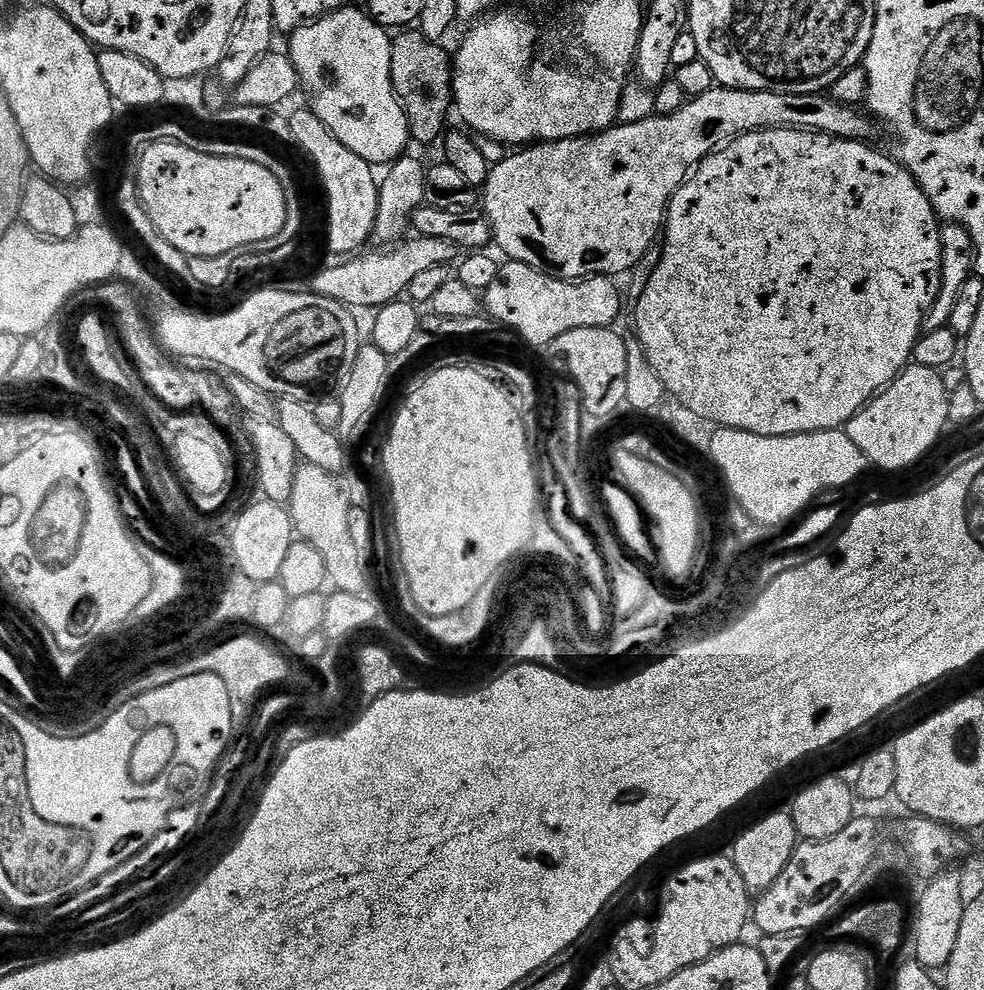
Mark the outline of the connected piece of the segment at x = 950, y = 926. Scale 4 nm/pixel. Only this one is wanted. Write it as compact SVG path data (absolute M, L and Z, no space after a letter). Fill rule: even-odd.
M941 871L923 885L920 897L916 900L916 913L910 916L911 955L923 968L929 970L947 969L950 954L954 954L954 945L958 943L958 930L962 926L962 914L966 907L964 884L956 872Z

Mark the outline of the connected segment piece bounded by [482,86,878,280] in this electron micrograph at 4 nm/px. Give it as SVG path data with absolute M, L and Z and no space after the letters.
M717 86L706 94L693 96L685 102L680 109L672 114L660 116L653 114L642 122L630 122L612 125L605 132L593 132L591 136L575 136L569 140L549 140L537 142L531 146L521 147L513 154L505 155L503 160L491 165L488 169L488 181L482 189L482 211L492 227L492 239L495 247L500 247L505 252L508 260L517 260L531 268L539 268L541 272L549 276L559 276L562 280L587 280L589 276L606 276L620 278L623 272L631 273L649 251L654 248L658 237L661 235L668 211L668 203L672 195L683 186L685 180L692 175L693 171L700 167L710 153L725 145L730 140L743 136L746 132L760 132L763 128L802 128L805 132L821 132L827 136L837 136L843 140L871 141L878 124L867 111L851 104L839 104L828 94L782 94L781 92L747 92L741 88L725 88Z

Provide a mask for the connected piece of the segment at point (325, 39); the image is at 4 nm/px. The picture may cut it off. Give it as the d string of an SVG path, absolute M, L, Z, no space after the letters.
M355 6L340 8L291 33L286 54L296 67L298 84L308 91L307 103L326 122L330 134L354 150L358 158L379 166L391 165L410 144L408 119L392 85L392 41L389 29Z

